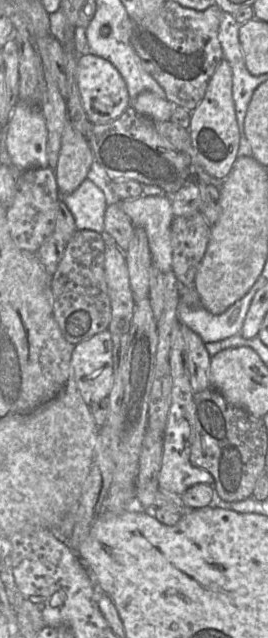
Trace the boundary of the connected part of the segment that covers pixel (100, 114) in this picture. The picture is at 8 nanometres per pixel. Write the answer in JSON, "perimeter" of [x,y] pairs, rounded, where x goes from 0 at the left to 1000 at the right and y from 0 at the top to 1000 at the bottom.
{"perimeter":[[[310,85],[287,91],[287,125],[310,168],[328,188],[343,194],[407,193],[448,183],[485,166],[470,129],[437,107],[403,94]]]}

